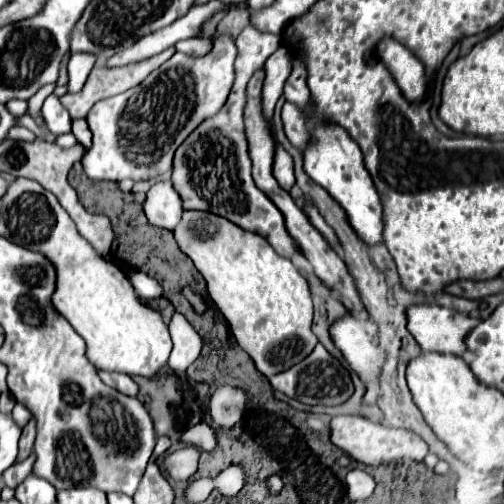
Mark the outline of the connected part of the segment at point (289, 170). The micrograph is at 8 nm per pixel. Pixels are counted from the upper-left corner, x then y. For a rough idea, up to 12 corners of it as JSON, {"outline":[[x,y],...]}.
{"outline":[[276,140],[272,172],[284,190],[296,178],[292,156]]}

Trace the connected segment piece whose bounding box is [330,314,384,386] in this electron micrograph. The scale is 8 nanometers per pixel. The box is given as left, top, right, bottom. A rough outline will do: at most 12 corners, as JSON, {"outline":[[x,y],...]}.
{"outline":[[348,314],[330,334],[362,382],[384,360],[376,324]]}

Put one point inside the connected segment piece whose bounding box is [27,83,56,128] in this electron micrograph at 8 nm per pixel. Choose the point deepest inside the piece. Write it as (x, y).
(35, 103)

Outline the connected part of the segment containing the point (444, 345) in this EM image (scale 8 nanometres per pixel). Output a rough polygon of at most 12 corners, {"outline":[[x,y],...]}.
{"outline":[[442,306],[408,308],[424,352],[462,356],[478,318]]}

